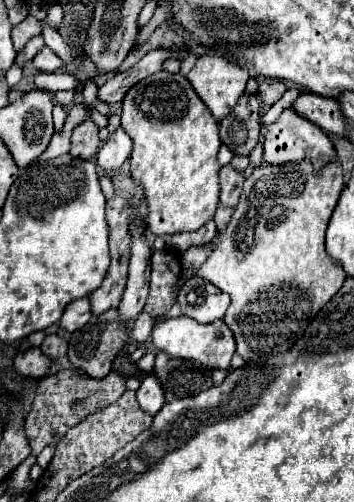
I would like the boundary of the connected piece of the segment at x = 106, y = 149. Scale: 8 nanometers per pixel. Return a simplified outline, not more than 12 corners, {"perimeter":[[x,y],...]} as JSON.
{"perimeter":[[117,128],[97,154],[111,176],[131,154],[131,138]]}

